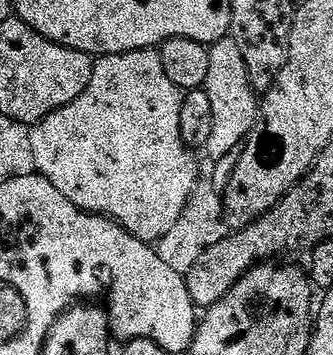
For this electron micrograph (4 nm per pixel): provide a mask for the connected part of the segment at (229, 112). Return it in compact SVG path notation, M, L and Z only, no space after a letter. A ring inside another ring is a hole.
M232 38L220 40L209 48L207 62L207 82L204 89L207 98L211 98L213 111L213 127L211 139L204 151L210 156L210 161L223 158L223 154L231 154L242 147L243 141L249 137L253 123L259 115L259 96L249 85L247 66L243 63L243 54L239 54L239 46L235 46Z

